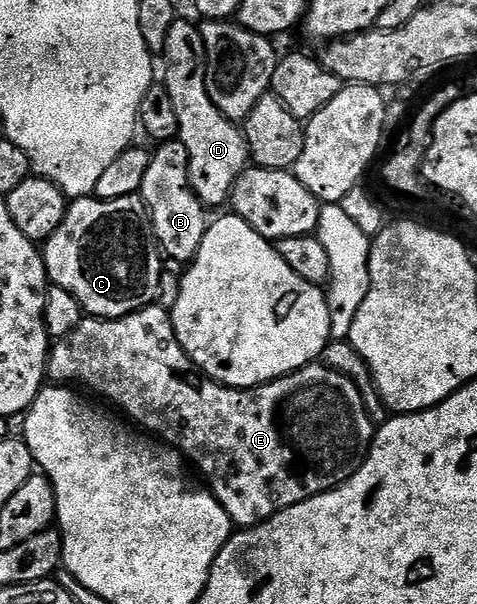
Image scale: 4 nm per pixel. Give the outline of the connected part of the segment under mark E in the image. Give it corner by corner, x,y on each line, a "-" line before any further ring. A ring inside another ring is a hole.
158,305
143,307
140,311
134,311
132,315
126,315
120,319
83,318
77,325
77,329
73,329
73,333
69,333
64,339
54,340
47,356
46,378
55,385
84,383
89,390
104,395
111,403
116,403
124,411
122,414
132,424
140,423
140,425
135,425
142,428
144,432
150,433
162,442
174,447
184,460
190,461
192,464
195,462
199,466
200,473
204,475
202,478
205,480
206,486
217,497
217,501
225,509
225,513
229,513
232,524
239,529
255,527
258,523
264,523
287,507
292,507
301,501
312,499
314,495
320,495
342,485
367,458
367,452
371,450
371,443
375,439
377,430
377,424
372,421
367,412
367,401
363,398
363,392
357,389
357,385
353,381
349,381
349,377
329,369
327,364
322,361
313,362
308,367
302,367
293,373
282,375
281,378
263,383
260,387
240,389
238,387
224,387
223,384
214,381
205,381
204,376
200,374
191,358
185,353
185,349
181,349
181,345
175,340
170,310

